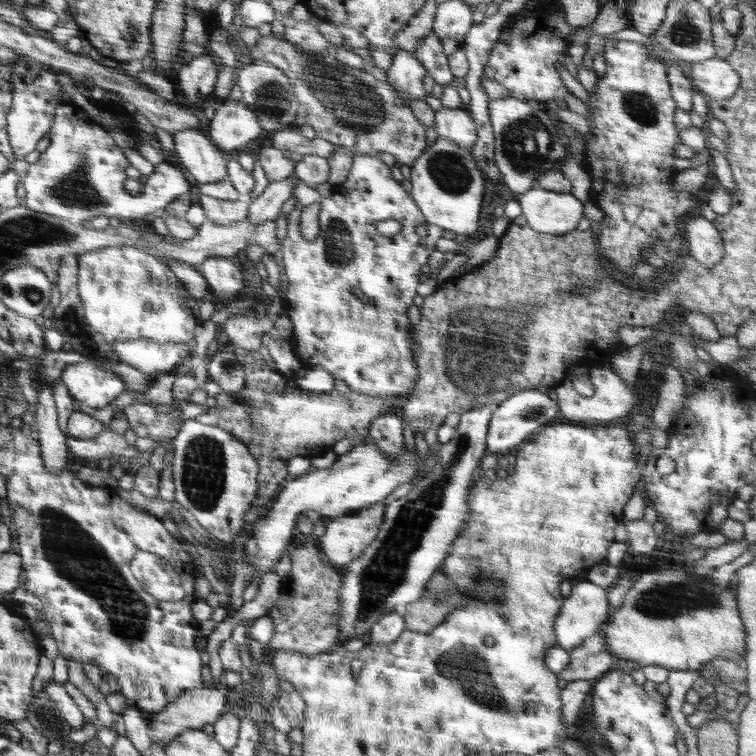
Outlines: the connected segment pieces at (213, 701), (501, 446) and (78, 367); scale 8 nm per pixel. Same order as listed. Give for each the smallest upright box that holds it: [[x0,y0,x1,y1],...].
[[149,686,227,747],[486,390,560,455],[61,361,125,408]]

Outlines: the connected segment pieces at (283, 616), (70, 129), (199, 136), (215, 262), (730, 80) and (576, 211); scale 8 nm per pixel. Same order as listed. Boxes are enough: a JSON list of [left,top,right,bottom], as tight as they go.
[[267,536,342,655],[20,103,191,225],[172,129,227,184],[195,257,247,302],[687,58,741,100],[515,186,586,235]]

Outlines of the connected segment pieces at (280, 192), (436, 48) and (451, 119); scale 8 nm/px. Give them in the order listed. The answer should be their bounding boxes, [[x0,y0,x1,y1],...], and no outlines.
[[248,178,294,223],[415,31,454,87],[426,107,478,150]]

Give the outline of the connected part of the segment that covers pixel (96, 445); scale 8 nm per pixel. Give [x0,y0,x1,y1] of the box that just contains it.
[66,428,140,464]

